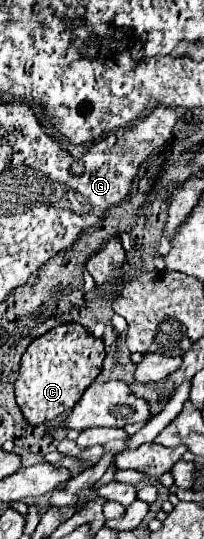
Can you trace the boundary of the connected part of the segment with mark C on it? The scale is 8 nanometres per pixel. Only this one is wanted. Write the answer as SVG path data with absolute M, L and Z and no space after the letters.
M78 323L60 325L32 341L22 355L20 375L16 381L16 403L26 421L36 427L72 411L86 387L90 387L100 375L104 357L104 341L88 335L88 331Z

